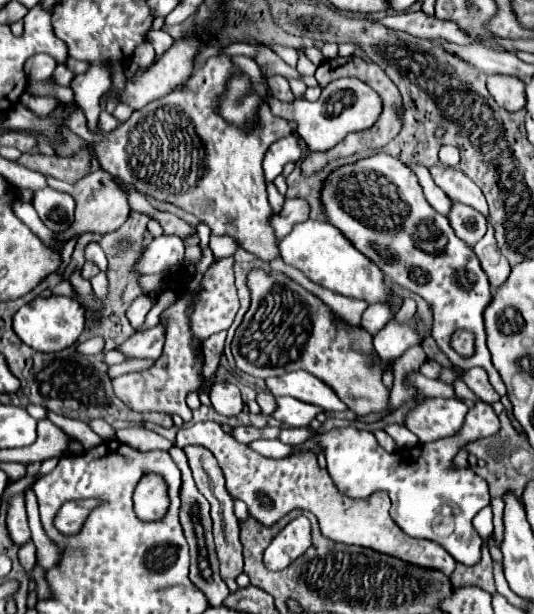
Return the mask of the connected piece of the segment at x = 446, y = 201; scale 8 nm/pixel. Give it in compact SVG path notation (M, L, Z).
M410 166L410 168L416 172L416 176L418 176L422 188L424 188L424 196L428 198L428 202L430 202L440 214L448 216L450 210L452 210L452 200L446 196L446 192L442 192L442 188L438 188L438 186L434 184L434 180L432 180L428 168L424 168L424 166Z

